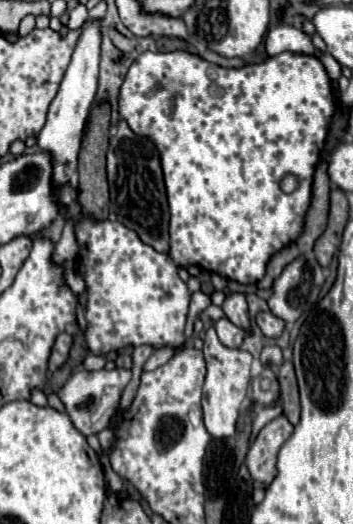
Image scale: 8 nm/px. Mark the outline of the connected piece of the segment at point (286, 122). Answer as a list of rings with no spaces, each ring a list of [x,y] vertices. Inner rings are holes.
[[[143,52],[129,68],[121,92],[119,92],[119,114],[123,120],[127,120],[129,128],[139,134],[147,136],[155,142],[161,154],[161,166],[165,174],[165,186],[167,186],[167,198],[169,198],[169,212],[171,212],[171,226],[169,226],[169,256],[175,262],[177,268],[189,268],[189,266],[199,266],[205,270],[211,270],[223,278],[235,280],[239,284],[255,284],[265,276],[267,262],[273,254],[277,254],[281,248],[295,244],[299,236],[303,234],[305,226],[305,214],[311,204],[311,184],[313,184],[313,174],[315,166],[319,162],[325,138],[327,138],[327,128],[335,112],[335,98],[331,90],[331,80],[329,74],[325,72],[323,64],[319,58],[309,56],[309,54],[291,54],[283,52],[273,58],[267,58],[261,64],[247,64],[243,68],[221,68],[215,66],[199,56],[187,54],[187,52]],[[285,174],[295,174],[299,178],[299,188],[293,194],[281,192],[279,184]]]

